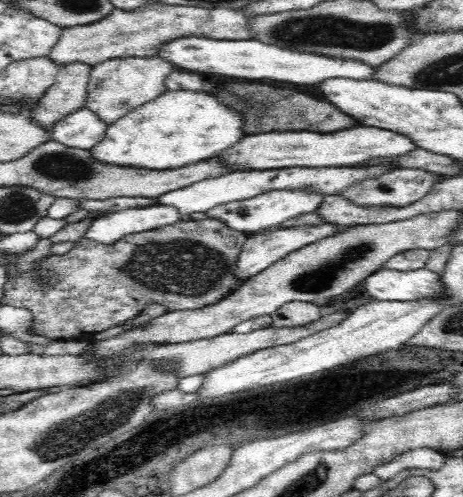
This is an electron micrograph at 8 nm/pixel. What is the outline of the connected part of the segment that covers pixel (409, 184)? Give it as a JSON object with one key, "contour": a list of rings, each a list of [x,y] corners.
{"contour":[[[394,168],[384,172],[382,176],[376,178],[366,178],[358,184],[348,186],[346,190],[342,190],[340,195],[348,197],[356,205],[374,205],[374,206],[408,206],[416,202],[419,198],[426,196],[434,186],[436,175],[421,168]]]}

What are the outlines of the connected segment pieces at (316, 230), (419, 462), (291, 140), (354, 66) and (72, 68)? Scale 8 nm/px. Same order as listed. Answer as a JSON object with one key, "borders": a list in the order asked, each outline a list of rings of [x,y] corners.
{"borders":[[[[323,222],[322,224],[306,225],[304,227],[272,229],[271,231],[262,231],[261,233],[256,231],[253,235],[247,236],[242,252],[238,256],[237,278],[239,281],[246,281],[264,271],[266,267],[270,267],[280,258],[284,258],[286,254],[290,254],[290,252],[294,252],[294,250],[298,250],[298,248],[302,248],[307,244],[322,240],[352,227],[352,225],[340,226],[334,223]]],[[[416,448],[398,454],[392,462],[374,468],[374,474],[383,481],[394,478],[399,472],[406,469],[419,468],[424,470],[440,470],[446,462],[447,455],[432,448]]],[[[354,126],[346,130],[337,130],[330,133],[320,131],[288,131],[266,132],[262,134],[246,135],[238,144],[230,146],[228,150],[218,152],[214,157],[220,157],[224,165],[232,171],[244,169],[268,170],[269,168],[288,167],[341,167],[362,164],[374,158],[390,158],[402,156],[417,146],[410,137],[398,132],[369,126]]],[[[178,38],[170,40],[158,50],[158,56],[178,69],[184,69],[210,78],[210,76],[232,76],[248,80],[278,80],[292,84],[319,84],[328,78],[353,78],[374,80],[376,67],[354,58],[333,58],[330,55],[288,50],[278,45],[268,45],[260,40],[223,41],[212,38]]],[[[70,62],[61,66],[55,83],[42,95],[36,108],[27,114],[52,132],[53,126],[61,118],[84,108],[91,70],[84,62]]]]}

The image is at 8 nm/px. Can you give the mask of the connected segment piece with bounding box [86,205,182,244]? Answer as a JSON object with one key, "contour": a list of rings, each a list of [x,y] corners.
{"contour":[[[152,205],[110,211],[91,221],[86,236],[98,243],[114,244],[127,234],[154,230],[181,218],[174,206]]]}

